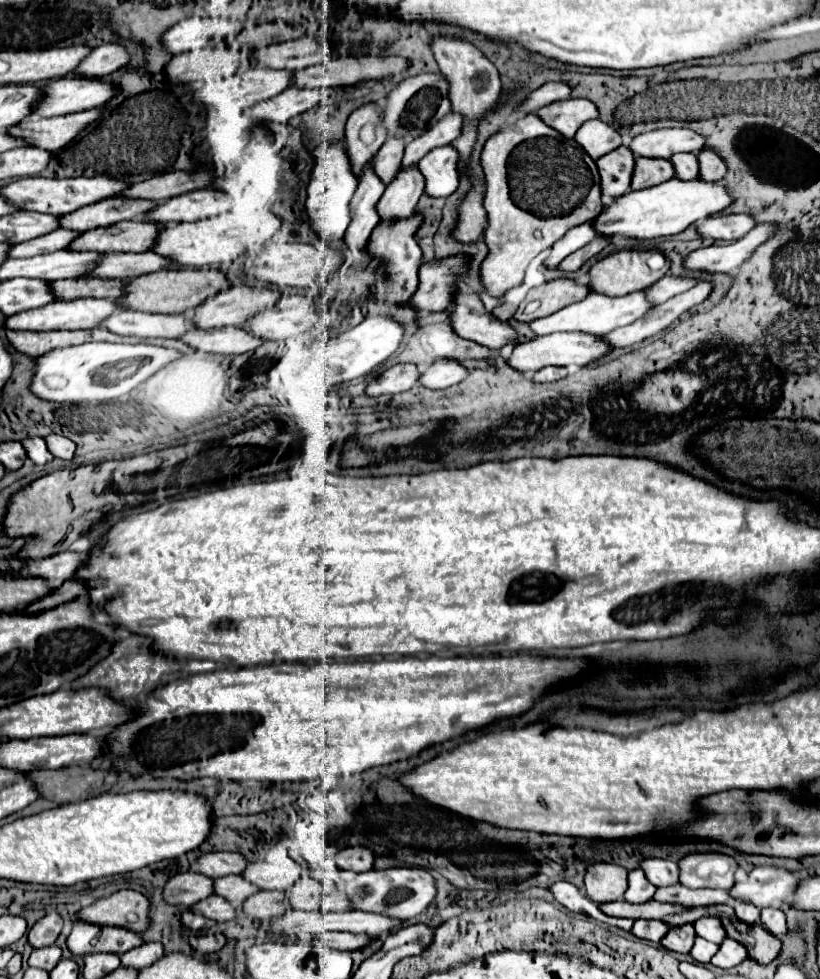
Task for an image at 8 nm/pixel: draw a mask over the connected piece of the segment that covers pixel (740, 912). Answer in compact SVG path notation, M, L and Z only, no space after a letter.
M731 900L731 906L735 908L735 914L739 920L743 920L747 924L759 922L759 908L755 908L753 904L747 904L743 900Z

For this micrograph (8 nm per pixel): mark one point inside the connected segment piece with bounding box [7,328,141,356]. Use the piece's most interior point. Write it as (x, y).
(33, 343)

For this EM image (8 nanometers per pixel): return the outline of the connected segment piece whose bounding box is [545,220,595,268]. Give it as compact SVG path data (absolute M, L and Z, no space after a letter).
M589 220L589 224L579 224L579 226L571 228L561 240L557 240L557 242L553 244L553 250L551 250L549 258L545 260L545 264L547 264L549 268L559 266L559 262L563 260L563 256L567 256L567 254L571 254L571 252L583 248L583 246L589 244L593 238L595 238L595 228L591 228L591 220Z

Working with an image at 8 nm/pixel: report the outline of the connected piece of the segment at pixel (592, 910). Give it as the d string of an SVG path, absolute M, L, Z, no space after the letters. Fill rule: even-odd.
M555 882L551 886L551 892L553 892L555 900L561 902L571 912L587 914L593 920L599 920L599 922L605 922L605 924L611 924L611 926L619 926L623 930L631 930L631 926L633 926L633 920L615 918L615 916L607 916L605 912L601 912L601 908L591 898L581 894L579 888L575 884L571 884L571 882Z

